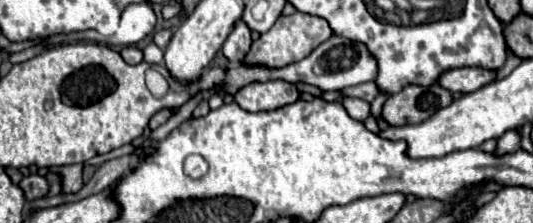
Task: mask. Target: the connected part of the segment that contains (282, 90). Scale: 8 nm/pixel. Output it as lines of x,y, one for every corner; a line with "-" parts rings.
275,79
275,81
253,81
245,87
241,87
233,95
235,103
243,107
245,111
271,111
279,109
283,105
289,105
291,101
299,99
299,91
293,83

